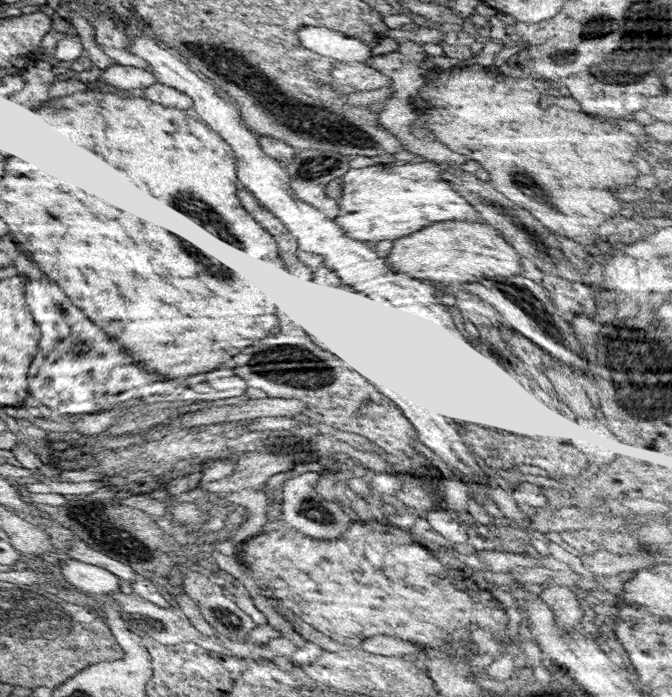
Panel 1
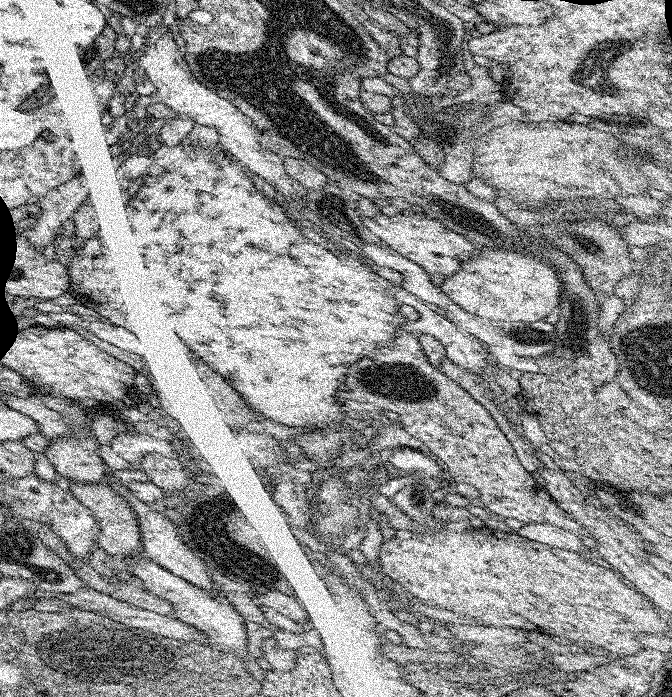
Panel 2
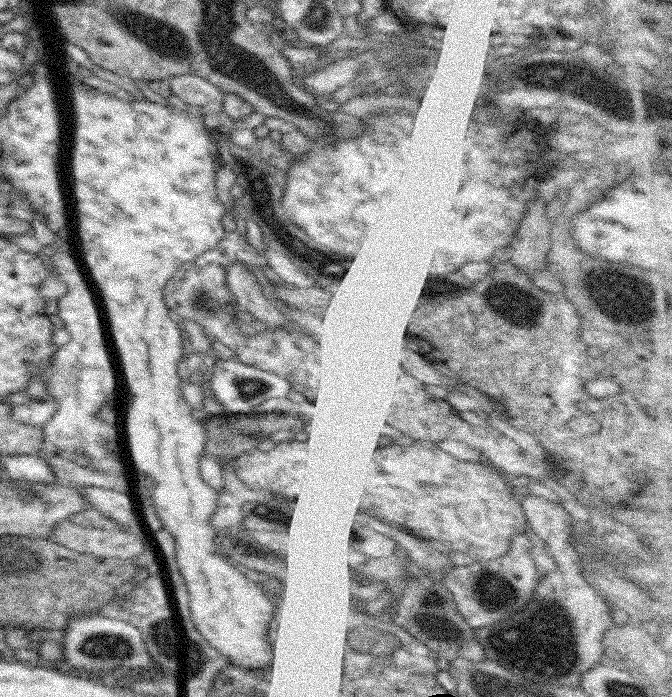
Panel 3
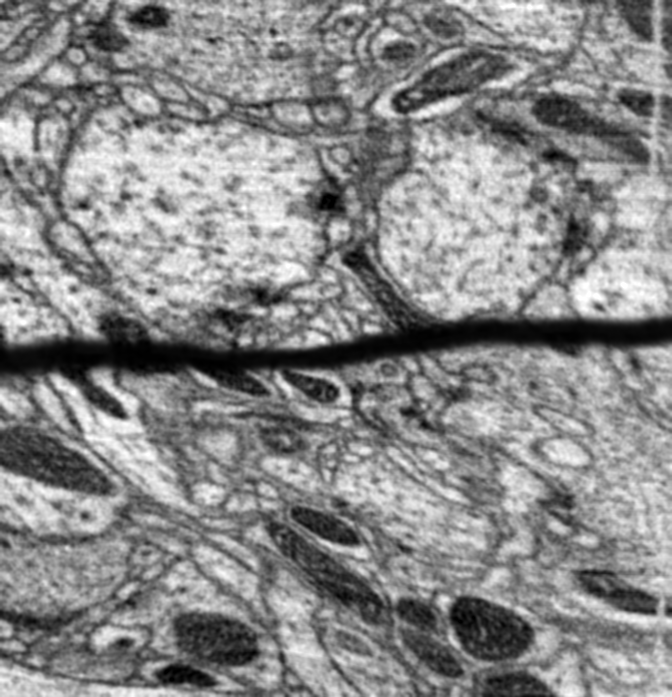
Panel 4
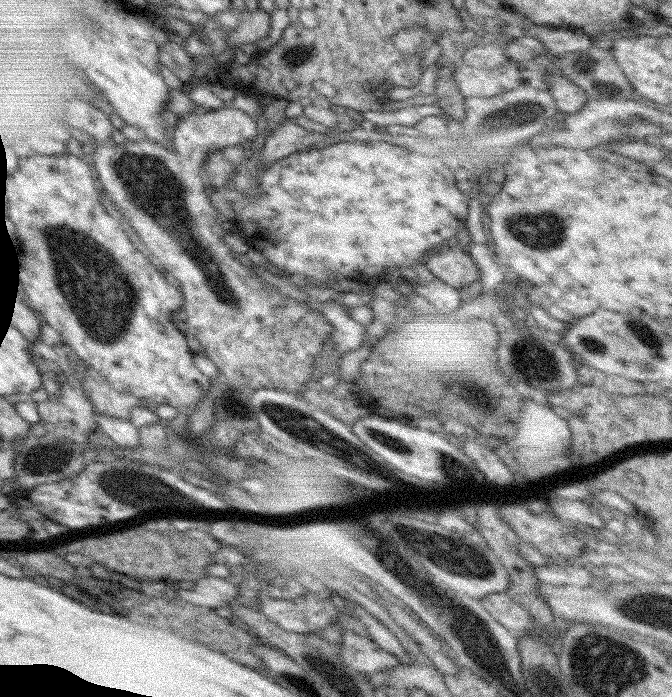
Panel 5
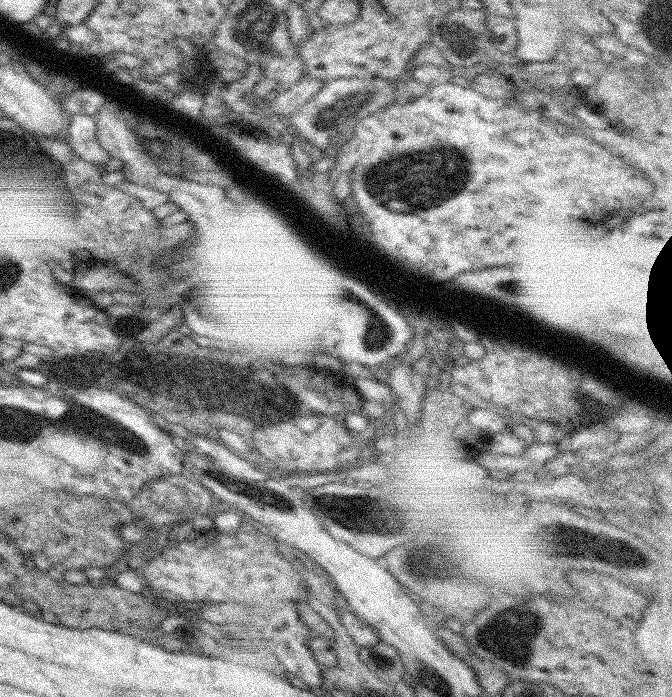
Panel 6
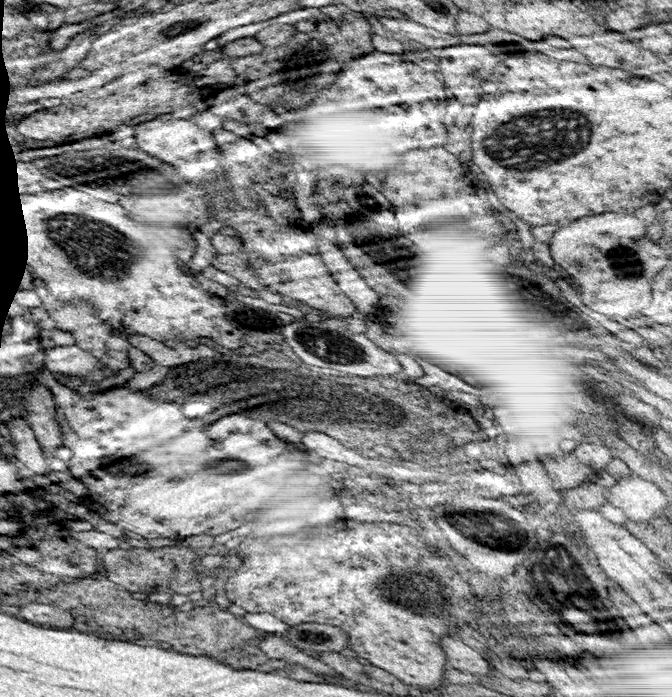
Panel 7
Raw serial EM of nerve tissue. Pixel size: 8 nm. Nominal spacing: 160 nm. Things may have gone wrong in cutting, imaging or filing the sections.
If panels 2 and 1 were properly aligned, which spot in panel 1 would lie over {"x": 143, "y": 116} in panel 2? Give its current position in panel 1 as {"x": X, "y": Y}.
{"x": 93, "y": 65}

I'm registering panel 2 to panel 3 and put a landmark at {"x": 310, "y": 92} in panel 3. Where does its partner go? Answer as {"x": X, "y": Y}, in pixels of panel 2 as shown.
{"x": 441, "y": 180}

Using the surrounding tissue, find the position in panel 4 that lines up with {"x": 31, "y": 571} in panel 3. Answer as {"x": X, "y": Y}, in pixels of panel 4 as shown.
{"x": 33, "y": 557}

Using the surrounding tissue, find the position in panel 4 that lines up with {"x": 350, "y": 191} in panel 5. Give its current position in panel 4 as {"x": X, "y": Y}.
{"x": 214, "y": 183}

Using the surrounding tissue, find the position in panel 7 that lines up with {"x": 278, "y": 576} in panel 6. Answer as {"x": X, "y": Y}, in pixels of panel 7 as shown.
{"x": 389, "y": 590}

